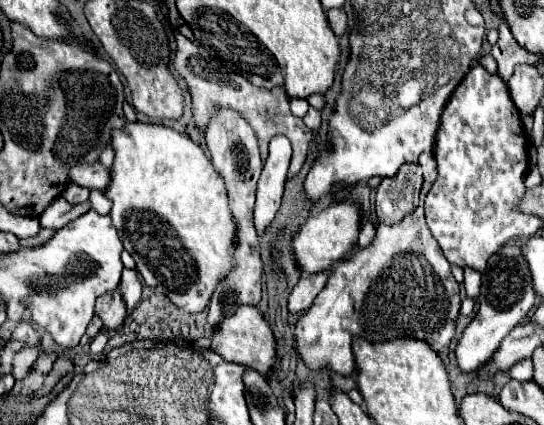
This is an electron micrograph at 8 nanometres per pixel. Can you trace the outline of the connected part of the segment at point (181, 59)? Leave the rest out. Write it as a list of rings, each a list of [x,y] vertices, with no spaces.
[[[173,30],[175,34],[175,58],[173,58],[173,68],[175,72],[185,80],[189,92],[191,92],[191,102],[193,102],[193,124],[195,128],[205,134],[205,124],[209,124],[209,116],[213,116],[213,112],[217,112],[217,108],[229,108],[235,110],[237,114],[245,116],[247,124],[255,130],[255,136],[259,140],[259,150],[261,150],[261,158],[267,158],[267,146],[269,140],[277,134],[283,134],[291,140],[293,144],[293,160],[291,160],[291,172],[289,178],[295,176],[307,156],[309,150],[309,142],[313,138],[311,130],[305,128],[303,120],[293,116],[289,110],[289,100],[285,96],[283,88],[259,88],[253,86],[249,80],[245,80],[243,76],[237,76],[235,72],[225,70],[215,58],[211,58],[207,52],[201,52],[199,46],[195,46],[191,40],[187,40],[181,32]]]

